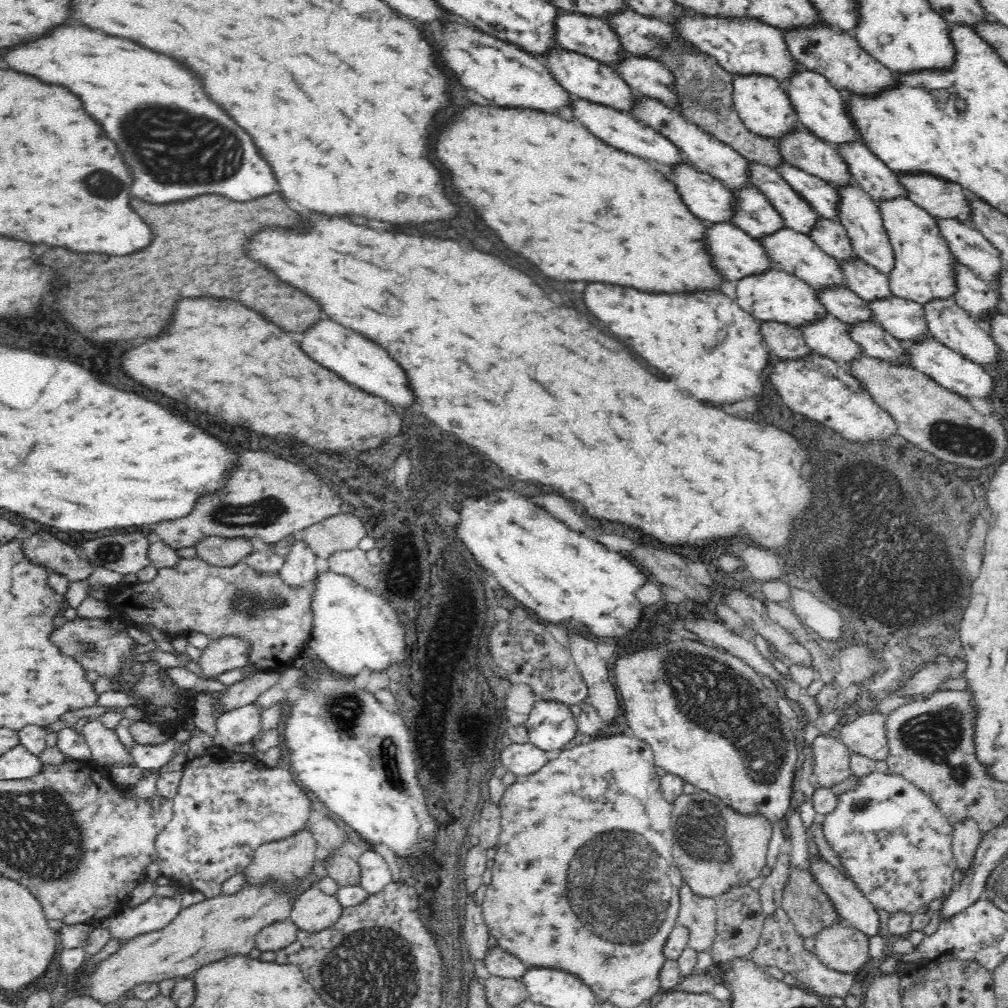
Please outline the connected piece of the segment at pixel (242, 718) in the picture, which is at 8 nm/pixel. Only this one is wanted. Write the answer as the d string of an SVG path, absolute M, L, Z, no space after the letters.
M254 705L241 706L220 712L214 718L213 744L233 753L236 746L250 742L260 731L261 710Z

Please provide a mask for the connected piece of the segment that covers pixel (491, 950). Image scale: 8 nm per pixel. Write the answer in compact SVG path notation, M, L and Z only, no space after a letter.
M486 946L486 952L482 958L488 972L498 976L513 976L520 979L527 968L527 964L507 948L500 946Z

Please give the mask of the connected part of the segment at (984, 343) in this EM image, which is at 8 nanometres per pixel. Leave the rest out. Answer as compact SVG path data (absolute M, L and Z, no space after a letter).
M934 296L934 298L930 298L928 302L924 302L921 305L926 334L938 339L971 361L983 366L1000 358L997 355L999 350L994 341L991 340L988 332L986 332L986 328L983 328L978 319L969 314L951 296Z

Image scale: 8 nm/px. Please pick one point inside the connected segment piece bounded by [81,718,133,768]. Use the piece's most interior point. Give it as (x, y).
(106, 747)

